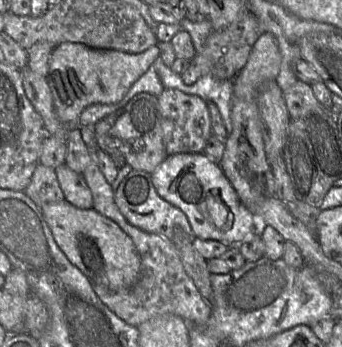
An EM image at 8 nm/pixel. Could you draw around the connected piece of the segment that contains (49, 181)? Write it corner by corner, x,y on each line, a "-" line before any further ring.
41,164
37,165
31,182
24,192
39,208
48,203
65,200
56,171

